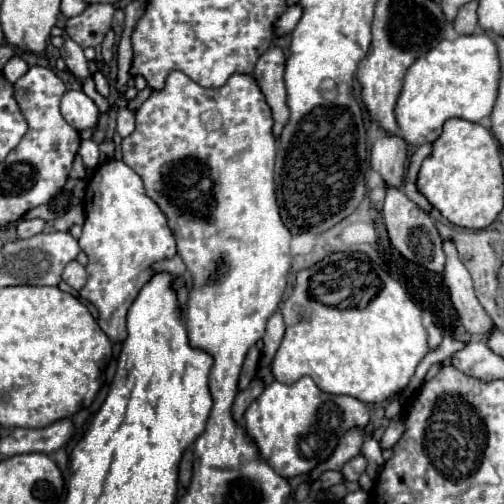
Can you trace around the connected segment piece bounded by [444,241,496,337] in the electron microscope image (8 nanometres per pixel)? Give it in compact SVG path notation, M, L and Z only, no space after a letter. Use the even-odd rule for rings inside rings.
M446 241L444 253L446 253L444 281L450 289L450 299L452 299L452 305L456 307L456 311L458 311L458 315L460 315L462 327L470 335L488 337L488 333L492 333L492 329L496 329L496 325L490 319L490 315L484 311L480 301L476 299L474 287L472 287L472 277L466 271L466 267L460 263L454 243Z

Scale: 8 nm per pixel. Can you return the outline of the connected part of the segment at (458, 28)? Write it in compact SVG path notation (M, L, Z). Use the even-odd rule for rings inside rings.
M470 1L468 5L464 5L454 21L454 31L460 35L472 35L478 33L478 17L476 17L476 9L478 9L478 1Z

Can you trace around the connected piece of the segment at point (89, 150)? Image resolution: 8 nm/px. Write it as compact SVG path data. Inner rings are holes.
M82 141L78 153L80 153L86 167L94 169L100 163L100 149L98 149L98 145L94 141Z

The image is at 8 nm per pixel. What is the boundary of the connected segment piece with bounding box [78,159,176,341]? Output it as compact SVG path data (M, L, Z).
M108 159L94 169L86 187L84 209L86 223L78 243L90 263L86 267L88 281L80 289L80 297L98 309L100 329L112 341L124 341L126 311L142 285L154 275L150 265L176 255L174 233L168 229L162 209L144 193L142 179L122 159Z

